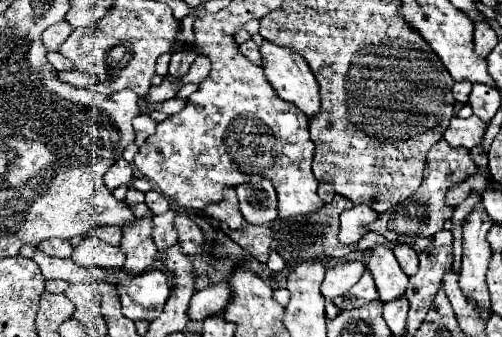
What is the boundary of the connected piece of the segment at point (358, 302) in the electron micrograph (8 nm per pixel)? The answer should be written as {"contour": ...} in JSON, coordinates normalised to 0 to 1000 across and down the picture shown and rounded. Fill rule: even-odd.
{"contour":[[[729,804],[717,834],[693,864],[689,881],[673,881],[665,899],[669,911],[677,911],[677,923],[689,923],[689,917],[709,917],[709,911],[721,911],[729,905],[733,893],[741,887],[753,887],[753,864],[745,852],[745,828],[741,828],[741,810]]]}

